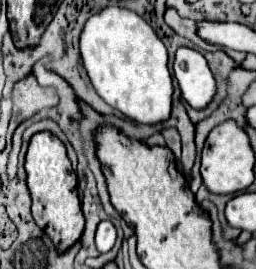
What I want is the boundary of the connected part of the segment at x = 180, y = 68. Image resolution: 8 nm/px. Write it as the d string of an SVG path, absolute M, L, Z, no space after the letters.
M180 47L176 51L174 77L180 83L182 97L195 109L205 108L216 95L216 79L204 55L196 49Z

